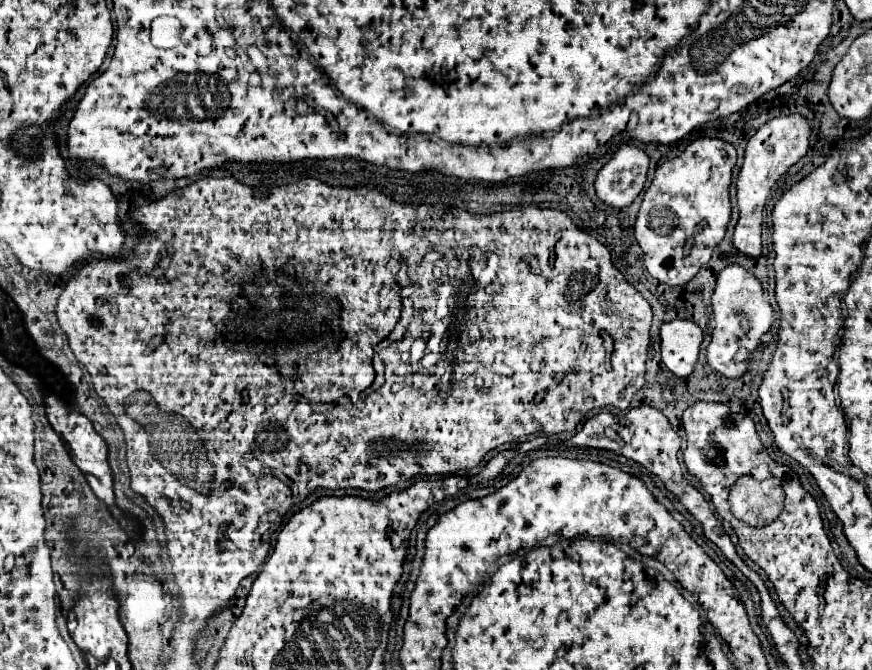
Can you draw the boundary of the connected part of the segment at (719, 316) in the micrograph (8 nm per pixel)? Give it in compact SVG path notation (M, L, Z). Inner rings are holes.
M730 264L718 274L716 290L712 294L716 328L708 346L708 364L712 366L712 370L724 374L726 378L742 376L748 370L748 366L742 364L742 360L750 358L750 354L760 342L760 336L770 330L774 320L774 310L766 296L768 294L762 282L754 276L754 272L742 268L740 264Z

